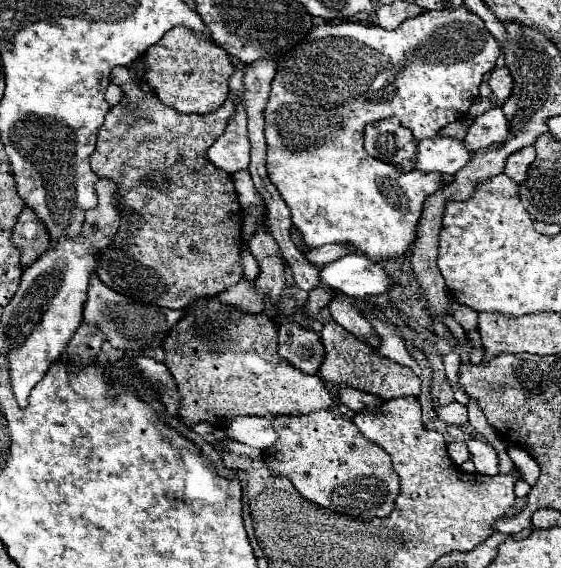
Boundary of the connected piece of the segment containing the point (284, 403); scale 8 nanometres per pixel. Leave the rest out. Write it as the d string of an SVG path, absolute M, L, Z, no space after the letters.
M217 297L197 299L195 303L191 303L191 307L187 307L185 317L175 325L175 329L171 329L163 343L165 363L173 373L183 399L181 419L187 425L205 421L215 429L225 429L239 415L309 415L313 411L331 407L333 397L317 375L303 373L291 367L283 357L279 357L277 327L279 325L275 323L275 319L263 313L251 315L229 305L221 305Z

